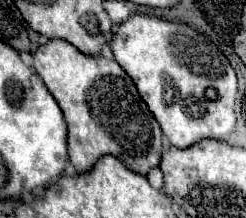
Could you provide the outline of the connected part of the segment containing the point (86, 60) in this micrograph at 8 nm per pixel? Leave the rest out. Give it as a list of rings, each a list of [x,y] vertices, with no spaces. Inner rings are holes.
[[[52,38],[48,40],[48,44],[42,44],[36,48],[36,52],[32,52],[32,66],[60,104],[60,110],[64,112],[64,120],[68,126],[68,156],[78,172],[90,170],[94,162],[104,154],[120,158],[126,168],[138,174],[148,174],[150,168],[160,164],[162,130],[144,100],[140,98],[132,78],[120,68],[118,62],[108,60],[104,56],[84,56],[70,42]]]

